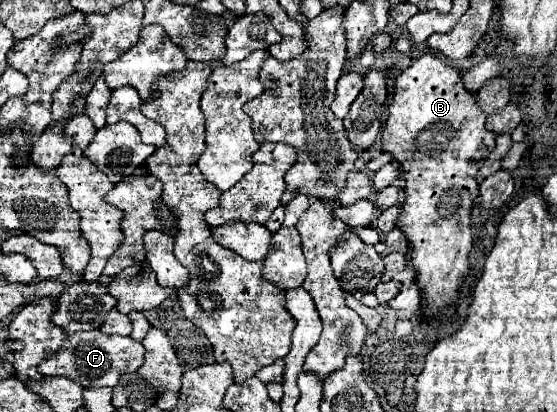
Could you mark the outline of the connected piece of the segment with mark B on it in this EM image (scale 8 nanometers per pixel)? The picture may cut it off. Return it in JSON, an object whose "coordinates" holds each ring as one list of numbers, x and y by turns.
{"coordinates":[[425,53,411,67,407,67,393,87,389,101,389,117,385,129,381,131,381,149,391,153,393,159,403,169,405,177,405,203,399,215,399,229,407,235,409,245,413,247,411,265,417,271,417,281,423,291,423,305,427,315,441,313,447,305,453,303,459,285,469,273,467,255,471,251,471,209,475,197,479,195,479,183,475,179,479,167,489,157,495,147,495,133,485,127,487,115,477,103,475,93,463,87,463,79,455,67,445,65,437,55]]}

